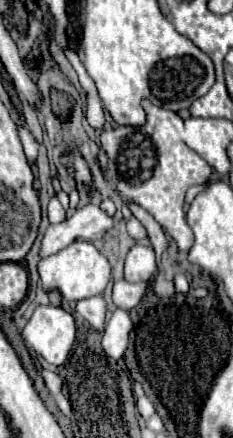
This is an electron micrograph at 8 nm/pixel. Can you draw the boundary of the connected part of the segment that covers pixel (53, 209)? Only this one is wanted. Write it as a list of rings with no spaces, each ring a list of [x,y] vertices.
[[[54,197],[50,203],[48,203],[48,221],[50,223],[62,223],[66,219],[66,211],[64,207],[60,205],[60,201]]]

